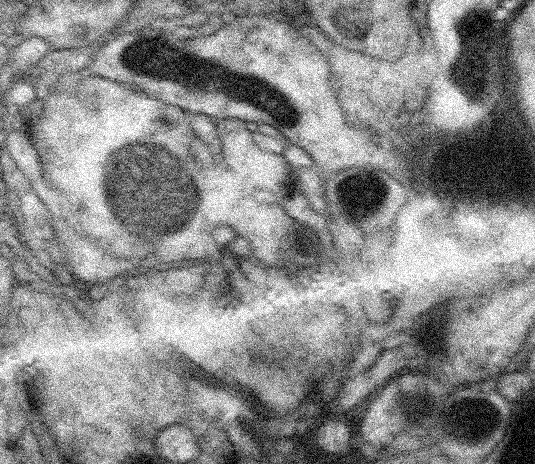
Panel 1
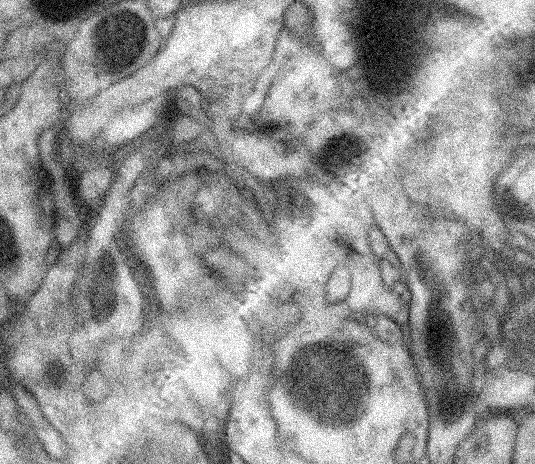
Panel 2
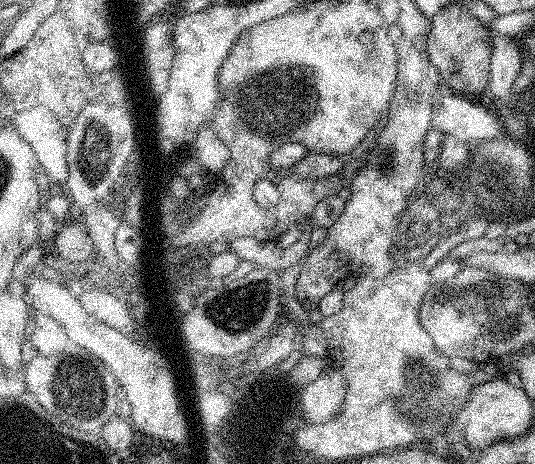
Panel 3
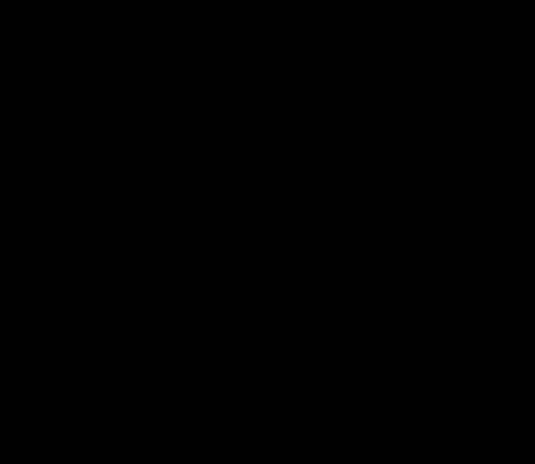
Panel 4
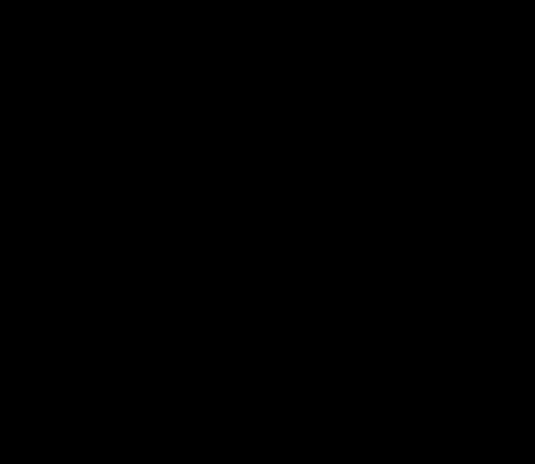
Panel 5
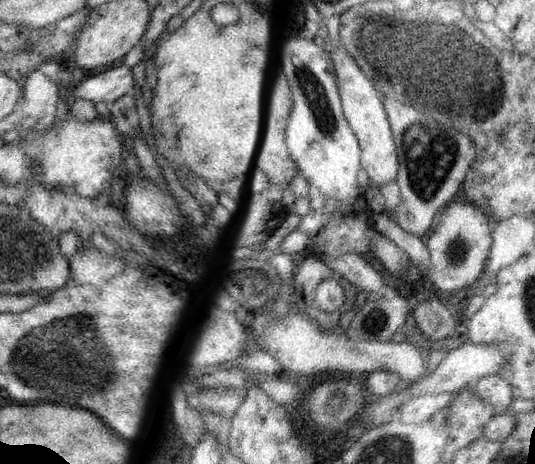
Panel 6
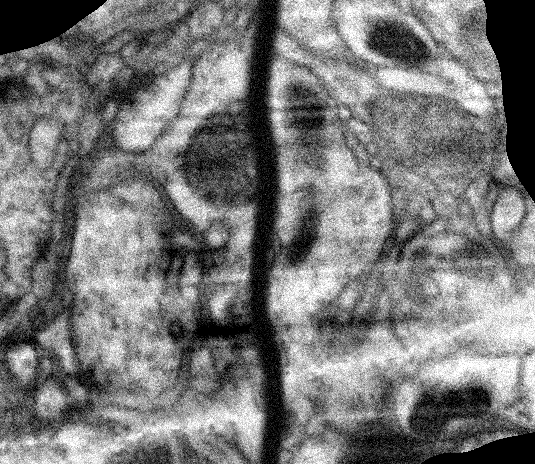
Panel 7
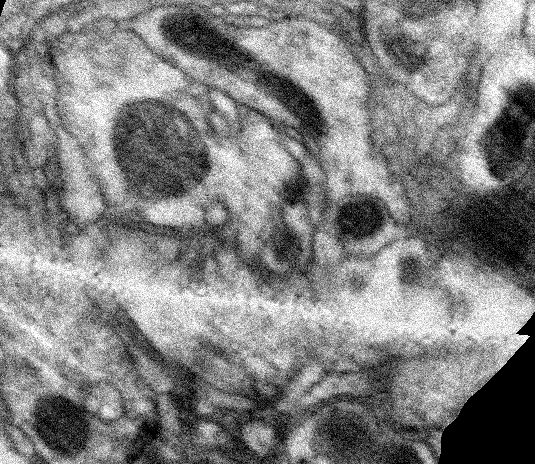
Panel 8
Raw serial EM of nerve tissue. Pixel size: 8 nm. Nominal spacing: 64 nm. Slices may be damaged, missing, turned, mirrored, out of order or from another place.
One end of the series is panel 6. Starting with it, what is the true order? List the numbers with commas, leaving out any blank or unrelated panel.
6, 3, 2, 1, 8, 7

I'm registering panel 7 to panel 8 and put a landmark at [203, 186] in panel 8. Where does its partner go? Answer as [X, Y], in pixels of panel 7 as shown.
[230, 210]

